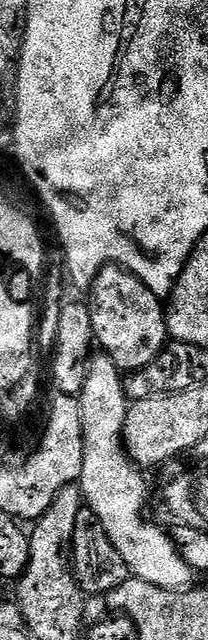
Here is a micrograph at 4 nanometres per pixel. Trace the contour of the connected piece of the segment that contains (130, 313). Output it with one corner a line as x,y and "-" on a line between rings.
122,264
102,265
93,279
89,296
91,296
89,304
95,341
98,348
106,353
109,359
113,359
113,363
120,371
134,371
149,367
149,363
153,363
157,359
157,355
168,348
169,334
164,302
156,293
149,291
149,287
145,287
145,283
141,283
141,279
137,279
137,275
124,269

